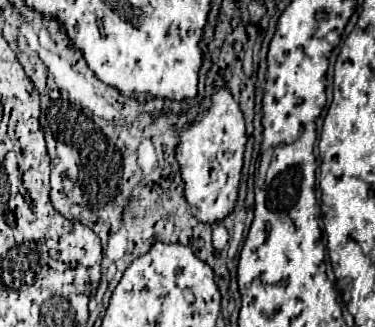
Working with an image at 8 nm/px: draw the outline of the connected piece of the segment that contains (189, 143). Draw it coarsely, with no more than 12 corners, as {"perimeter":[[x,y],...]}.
{"perimeter":[[239,104],[179,132],[177,160],[197,220],[235,208],[247,142]]}

